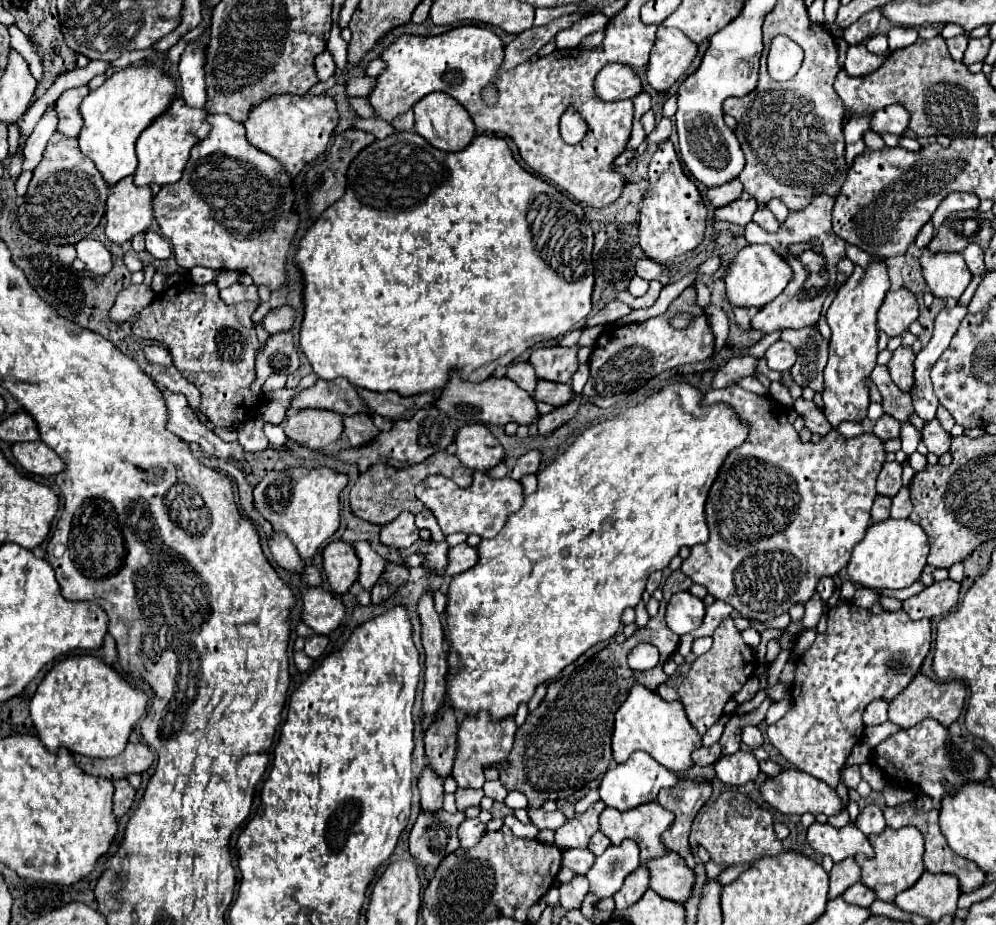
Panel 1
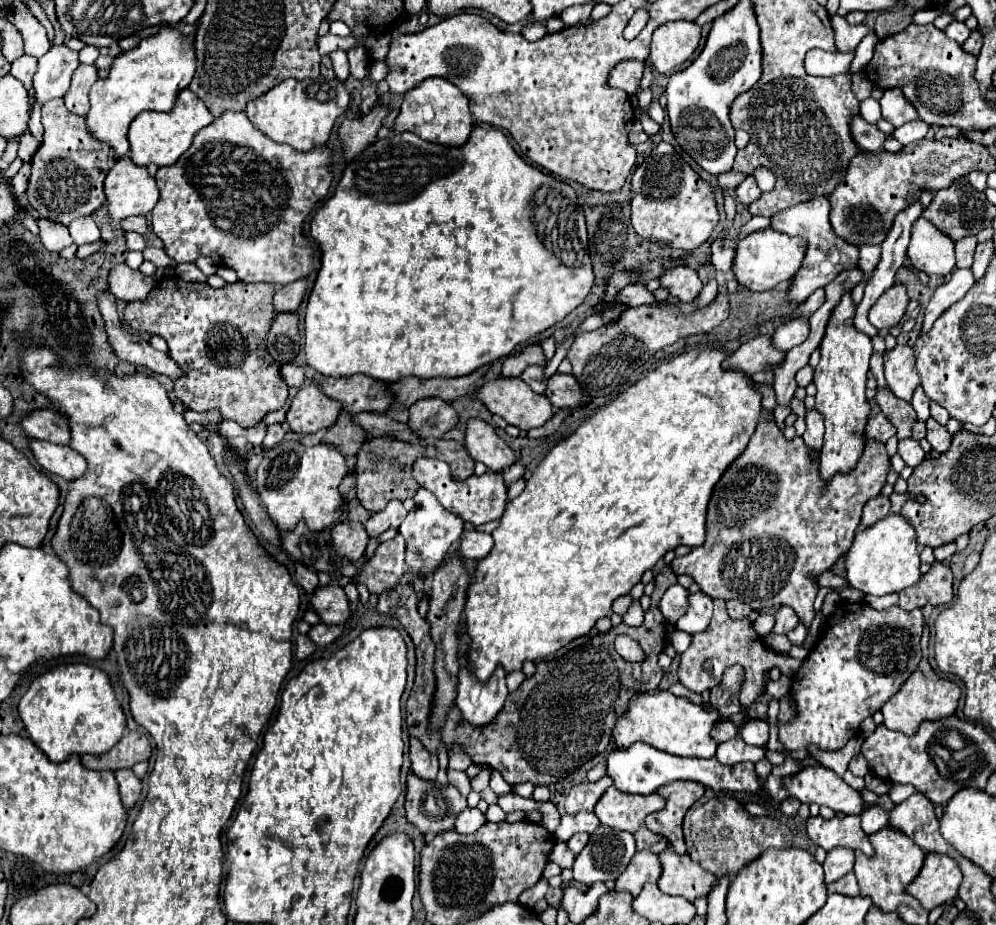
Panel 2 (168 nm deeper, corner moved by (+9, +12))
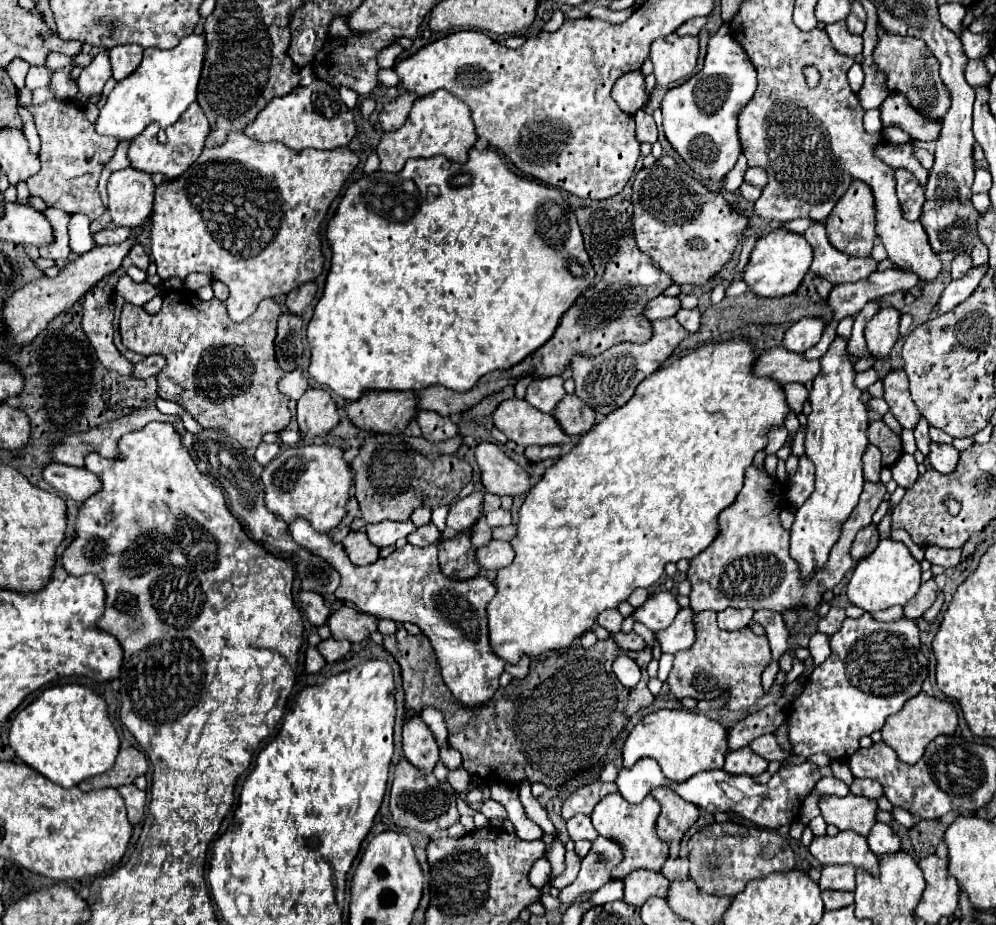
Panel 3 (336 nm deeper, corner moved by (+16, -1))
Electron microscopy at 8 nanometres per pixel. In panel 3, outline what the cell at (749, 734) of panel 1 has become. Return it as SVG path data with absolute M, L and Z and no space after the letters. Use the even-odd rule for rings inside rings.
M772 734L760 736L760 738L752 740L750 748L752 748L758 756L762 756L762 758L766 758L766 760L780 760L780 762L782 762L782 760L788 758L788 756L782 752L782 748L778 746L778 742L776 742L776 738L774 738Z

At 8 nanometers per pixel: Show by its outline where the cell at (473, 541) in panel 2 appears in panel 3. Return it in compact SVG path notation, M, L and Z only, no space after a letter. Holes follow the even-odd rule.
M490 540L486 546L476 548L476 562L480 564L482 570L504 568L512 562L512 558L514 558L514 552L508 542Z

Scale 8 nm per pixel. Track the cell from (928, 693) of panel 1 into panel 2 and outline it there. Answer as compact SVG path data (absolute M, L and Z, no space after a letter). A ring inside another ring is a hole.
M921 661L915 675L911 675L911 679L901 687L901 691L883 705L881 713L885 717L885 727L901 731L907 737L913 737L923 721L937 721L943 717L951 717L957 709L959 697L961 697L961 689L953 681L939 677L927 661Z

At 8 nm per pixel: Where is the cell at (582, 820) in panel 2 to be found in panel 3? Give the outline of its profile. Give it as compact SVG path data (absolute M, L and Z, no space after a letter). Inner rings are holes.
M578 814L574 818L570 818L566 822L568 826L568 834L570 834L570 840L596 840L598 838L598 832L594 830L592 822L590 822L590 816L584 816L584 814Z

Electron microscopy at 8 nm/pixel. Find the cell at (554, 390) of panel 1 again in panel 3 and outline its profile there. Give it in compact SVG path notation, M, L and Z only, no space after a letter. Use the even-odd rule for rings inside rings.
M566 394L566 398L556 404L552 416L558 420L566 434L584 434L594 426L594 410L584 404L578 396Z

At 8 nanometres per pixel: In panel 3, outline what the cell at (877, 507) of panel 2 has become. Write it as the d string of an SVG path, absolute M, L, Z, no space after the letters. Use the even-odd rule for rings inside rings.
M868 524L864 526L856 538L854 538L854 544L852 544L852 558L858 562L860 558L868 556L880 542L880 536L878 536L878 526L876 524Z

